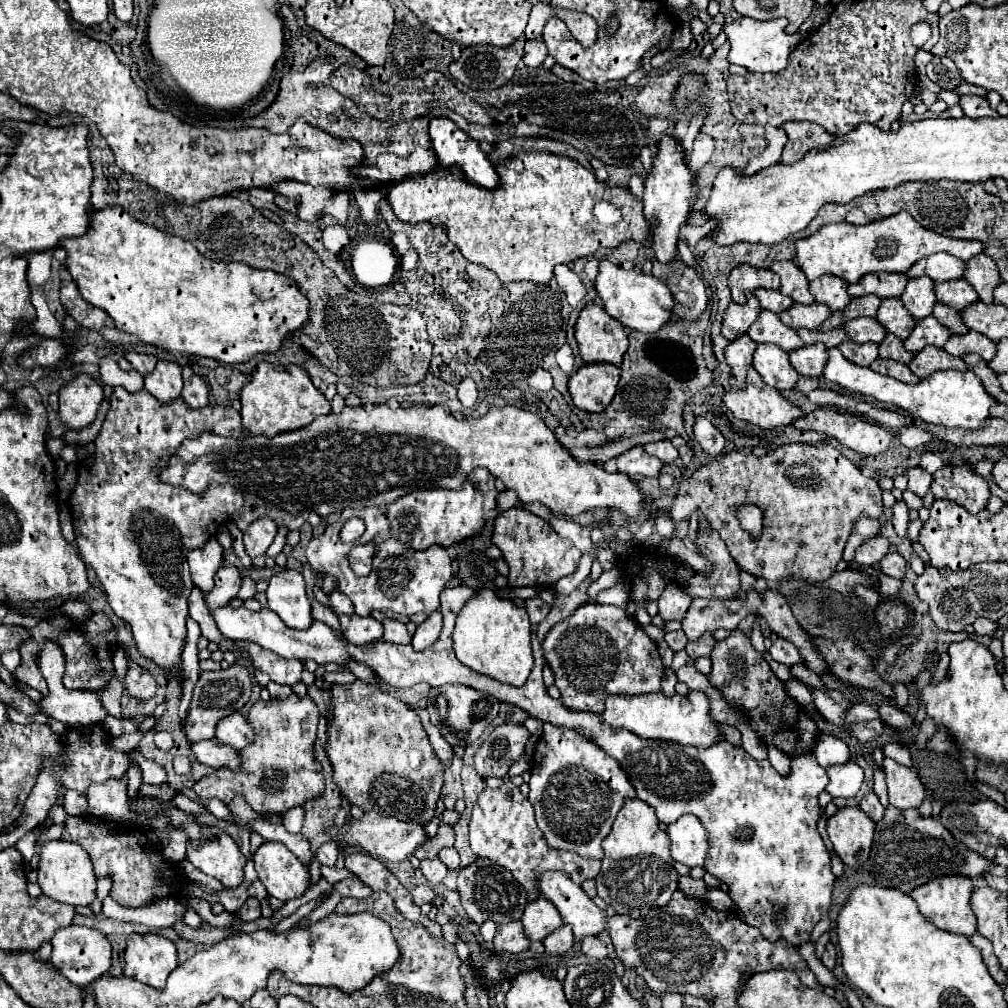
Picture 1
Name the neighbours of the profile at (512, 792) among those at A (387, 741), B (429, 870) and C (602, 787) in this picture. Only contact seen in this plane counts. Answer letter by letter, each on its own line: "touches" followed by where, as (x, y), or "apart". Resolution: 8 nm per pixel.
A: apart
B: apart
C: touches (545, 837)

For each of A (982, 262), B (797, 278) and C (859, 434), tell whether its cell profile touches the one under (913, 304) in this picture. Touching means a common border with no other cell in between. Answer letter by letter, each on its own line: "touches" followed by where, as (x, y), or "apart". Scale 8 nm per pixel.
A: apart
B: apart
C: apart

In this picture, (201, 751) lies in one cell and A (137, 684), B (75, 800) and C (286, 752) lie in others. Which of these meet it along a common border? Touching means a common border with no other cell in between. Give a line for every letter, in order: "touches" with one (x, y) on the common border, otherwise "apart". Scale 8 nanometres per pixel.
A: apart
B: apart
C: touches (229, 767)

